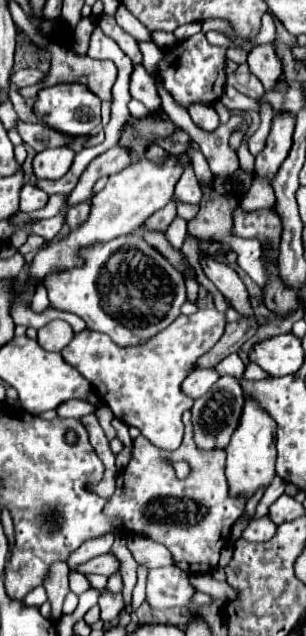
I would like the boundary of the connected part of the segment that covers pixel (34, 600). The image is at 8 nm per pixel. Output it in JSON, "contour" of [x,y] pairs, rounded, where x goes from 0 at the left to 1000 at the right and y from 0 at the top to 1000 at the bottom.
{"contour":[[[121,921],[121,928],[101,928],[101,931],[82,937],[75,947],[82,947],[88,953],[134,953],[147,943],[154,943],[147,925],[141,925],[141,921]]]}

